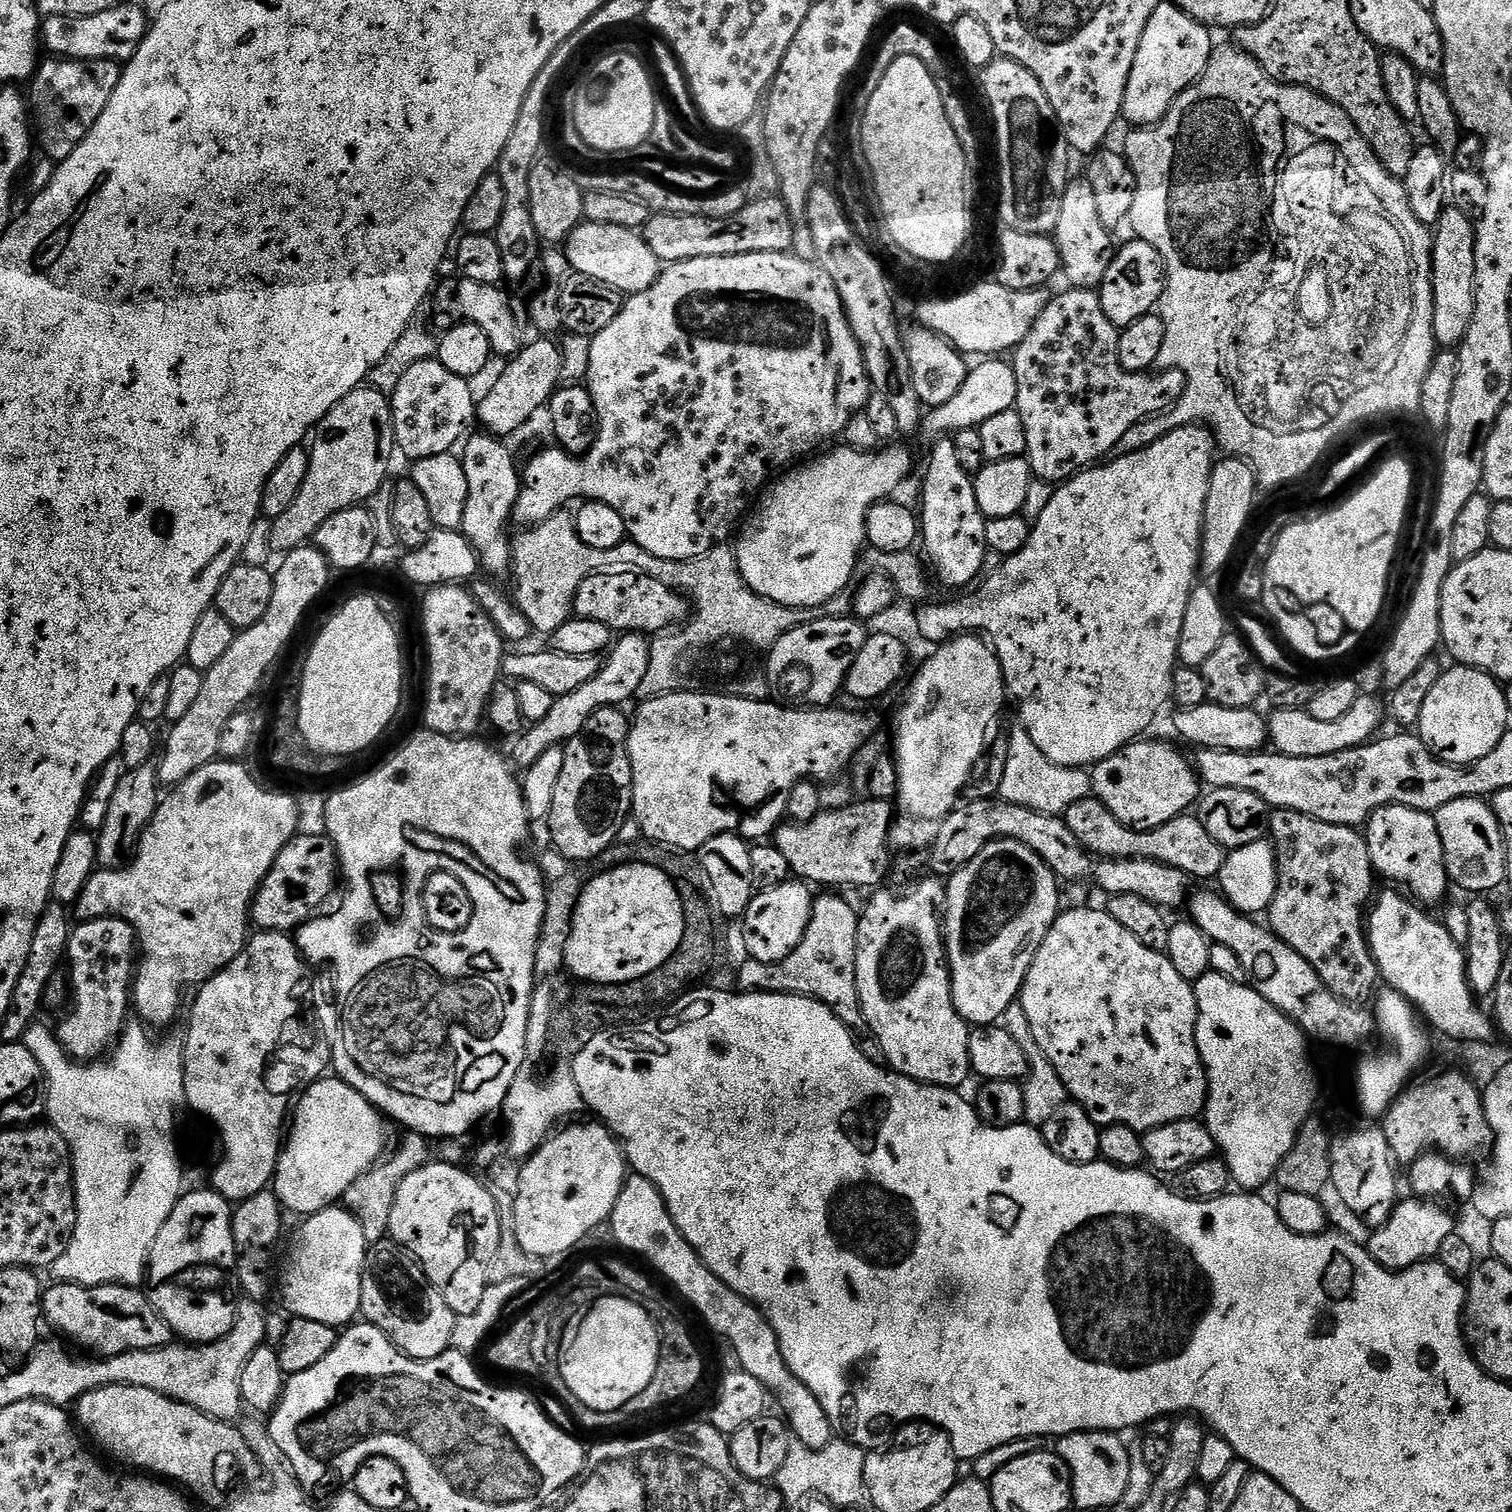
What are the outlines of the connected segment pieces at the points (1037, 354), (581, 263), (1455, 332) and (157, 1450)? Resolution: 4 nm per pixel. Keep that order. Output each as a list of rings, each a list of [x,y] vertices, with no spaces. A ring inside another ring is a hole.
[[[1069,287],[1067,291],[1062,293],[1061,296],[1053,295],[1049,299],[1048,305],[1042,310],[1042,314],[1038,318],[1038,322],[1034,322],[1030,334],[1026,334],[1026,338],[1010,356],[1012,369],[1018,378],[1018,398],[1016,399],[1015,410],[1022,418],[1022,426],[1026,426],[1026,459],[1029,466],[1032,467],[1033,477],[1037,480],[1047,480],[1049,482],[1070,480],[1077,472],[1083,472],[1084,469],[1093,467],[1097,462],[1111,457],[1119,449],[1122,438],[1126,438],[1126,434],[1134,425],[1140,424],[1144,420],[1150,420],[1153,416],[1159,416],[1167,412],[1169,408],[1173,408],[1182,399],[1186,390],[1184,373],[1179,372],[1176,368],[1165,368],[1152,374],[1157,374],[1157,376],[1143,372],[1127,372],[1118,358],[1118,342],[1120,341],[1121,329],[1116,328],[1114,322],[1110,322],[1110,318],[1106,318],[1106,310],[1102,310],[1099,291],[1073,287]]]
[[[582,222],[568,235],[562,251],[568,255],[566,264],[573,272],[586,274],[611,288],[617,288],[622,294],[641,292],[659,278],[662,262],[646,246],[639,231],[622,226],[602,226]]]
[[[1445,207],[1440,221],[1434,225],[1432,241],[1432,285],[1434,286],[1434,334],[1437,345],[1452,350],[1466,338],[1470,318],[1474,318],[1474,254],[1476,253],[1476,225],[1471,215],[1460,208]]]
[[[111,1384],[98,1390],[90,1390],[76,1401],[74,1416],[79,1427],[85,1433],[88,1431],[114,1459],[125,1460],[136,1467],[133,1469],[155,1474],[168,1482],[175,1482],[204,1504],[223,1505],[231,1488],[238,1487],[243,1480],[256,1480],[262,1476],[262,1469],[254,1450],[250,1450],[246,1438],[242,1438],[235,1423],[216,1420],[194,1406],[172,1400],[169,1396],[146,1390],[142,1386]]]

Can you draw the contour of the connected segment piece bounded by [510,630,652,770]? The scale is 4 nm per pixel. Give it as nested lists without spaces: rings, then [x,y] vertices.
[[[628,630],[621,640],[619,637],[601,663],[598,674],[594,674],[590,682],[578,686],[578,690],[570,690],[570,694],[557,696],[554,706],[550,706],[550,714],[546,714],[542,722],[525,727],[519,733],[520,741],[517,742],[516,749],[510,752],[511,759],[517,765],[520,763],[521,769],[527,770],[531,764],[538,762],[538,758],[542,758],[542,754],[546,754],[546,750],[561,747],[573,740],[599,708],[624,706],[627,700],[637,699],[642,678],[646,678],[646,670],[650,666],[652,644],[647,638],[649,639],[647,635],[636,630]]]

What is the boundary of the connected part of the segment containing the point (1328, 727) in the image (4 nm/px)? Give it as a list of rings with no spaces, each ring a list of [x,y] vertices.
[[[1361,694],[1354,706],[1350,706],[1349,712],[1338,718],[1338,722],[1318,722],[1318,718],[1314,718],[1302,708],[1277,707],[1275,711],[1273,716],[1267,717],[1271,747],[1279,755],[1294,758],[1322,758],[1326,754],[1338,754],[1342,750],[1369,743],[1379,733],[1376,731],[1380,728],[1380,719],[1386,716],[1385,709],[1383,712],[1379,702],[1368,694]]]

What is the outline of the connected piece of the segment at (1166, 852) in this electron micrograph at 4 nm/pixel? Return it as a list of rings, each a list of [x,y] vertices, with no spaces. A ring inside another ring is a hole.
[[[1089,798],[1082,802],[1074,802],[1062,817],[1074,830],[1074,838],[1082,842],[1082,846],[1095,856],[1108,856],[1111,860],[1125,860],[1134,858],[1135,860],[1157,860],[1166,866],[1174,866],[1195,878],[1197,881],[1208,880],[1219,877],[1226,849],[1214,838],[1210,838],[1206,826],[1202,826],[1199,815],[1185,814],[1158,826],[1154,830],[1139,832],[1133,828],[1127,828],[1101,800]],[[1200,879],[1200,880],[1199,880]]]

